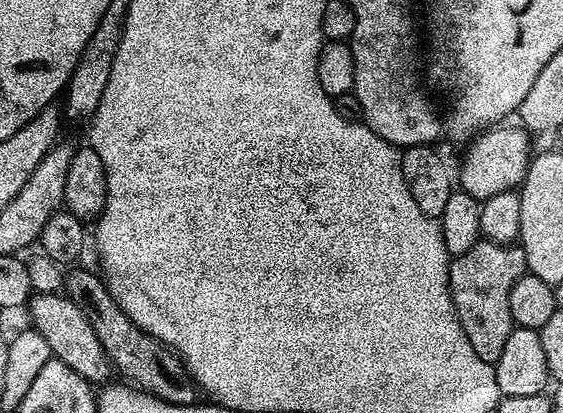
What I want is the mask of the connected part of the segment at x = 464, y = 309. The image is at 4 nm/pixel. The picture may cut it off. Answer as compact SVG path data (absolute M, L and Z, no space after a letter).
M482 240L450 261L449 291L455 312L479 360L495 364L499 356L503 356L507 336L511 336L515 329L511 320L511 288L515 288L515 280L519 280L526 272L525 253L519 244L500 246Z

